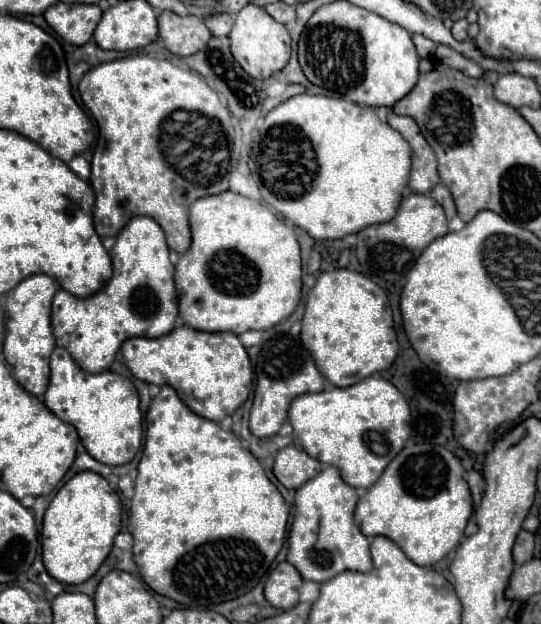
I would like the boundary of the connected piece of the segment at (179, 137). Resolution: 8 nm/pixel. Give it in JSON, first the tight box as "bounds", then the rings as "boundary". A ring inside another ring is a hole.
{"bounds":[80,55,230,253],"boundary":[[[130,55],[130,57],[124,57],[124,59],[116,59],[116,61],[110,61],[110,63],[100,63],[96,67],[92,67],[80,81],[80,97],[82,97],[82,103],[86,105],[86,109],[96,117],[98,121],[98,127],[100,127],[100,137],[98,137],[98,143],[96,143],[96,149],[94,149],[94,157],[92,157],[92,177],[90,177],[90,185],[94,189],[94,195],[96,195],[96,205],[94,205],[94,229],[100,237],[108,237],[108,235],[118,235],[120,229],[124,227],[124,221],[128,221],[130,217],[136,217],[136,215],[148,215],[152,217],[166,233],[166,241],[168,241],[168,247],[174,249],[176,253],[184,253],[188,247],[190,247],[190,227],[188,227],[188,209],[190,205],[200,199],[200,197],[206,197],[206,195],[216,195],[216,193],[222,193],[228,189],[228,163],[230,163],[230,151],[228,151],[228,139],[226,139],[226,121],[230,119],[228,115],[228,109],[220,103],[218,99],[218,93],[214,89],[210,89],[206,85],[206,81],[188,71],[188,69],[180,69],[178,65],[172,65],[170,61],[160,61],[160,59],[152,59],[152,57],[146,57],[146,55]],[[176,111],[184,111],[184,119],[176,119]]]}

